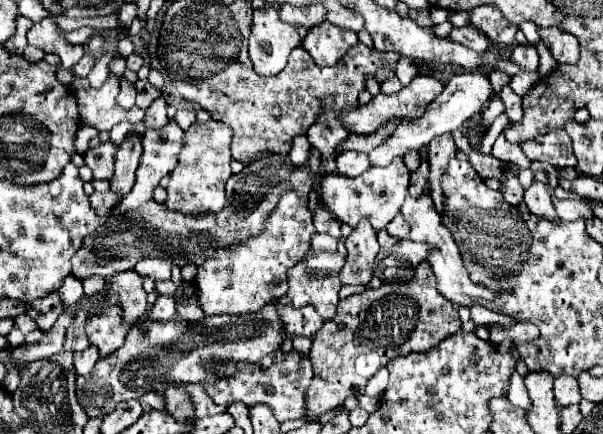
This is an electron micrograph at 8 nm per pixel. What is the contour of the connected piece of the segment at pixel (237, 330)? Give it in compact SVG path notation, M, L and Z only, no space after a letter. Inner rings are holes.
M272 303L264 305L256 313L246 313L246 315L216 315L216 317L204 317L200 321L168 321L168 323L150 323L148 325L148 335L142 335L140 327L132 327L124 345L110 353L104 359L98 359L94 365L94 371L90 375L78 375L76 377L76 395L78 403L86 411L88 417L104 417L120 401L128 399L140 399L144 393L158 391L158 387L166 383L214 383L218 375L222 377L224 373L236 371L236 363L246 361L246 363L260 363L262 357L270 355L270 351L278 351L284 339L284 329L282 323L272 309Z

